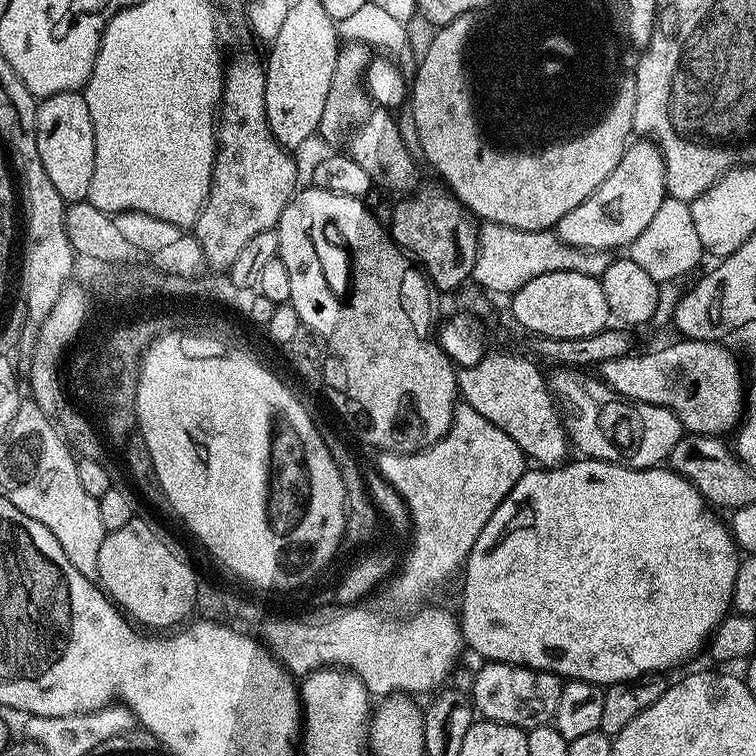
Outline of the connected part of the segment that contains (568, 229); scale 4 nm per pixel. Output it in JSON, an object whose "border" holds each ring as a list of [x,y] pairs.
{"border":[[[636,138],[625,148],[618,166],[594,190],[586,202],[574,206],[556,223],[555,233],[562,242],[588,252],[611,253],[612,248],[627,249],[654,219],[658,206],[666,199],[664,159],[660,148],[648,138]]]}

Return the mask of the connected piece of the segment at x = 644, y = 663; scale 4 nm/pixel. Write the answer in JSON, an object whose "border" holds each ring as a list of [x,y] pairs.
{"border":[[[576,459],[580,460],[565,462],[559,468],[525,471],[524,476],[518,478],[514,490],[506,494],[498,510],[490,514],[490,522],[482,526],[482,534],[478,534],[478,542],[474,542],[462,569],[464,589],[460,592],[458,619],[465,645],[469,649],[472,647],[484,662],[516,664],[519,668],[552,672],[565,681],[585,680],[601,686],[626,682],[651,672],[667,673],[667,668],[676,668],[683,660],[690,659],[699,648],[701,651],[707,645],[712,631],[729,615],[734,578],[742,559],[741,549],[732,536],[731,527],[725,521],[723,524],[716,520],[717,513],[702,493],[683,474],[672,471],[671,467],[628,468],[624,464],[611,464],[605,460]]]}

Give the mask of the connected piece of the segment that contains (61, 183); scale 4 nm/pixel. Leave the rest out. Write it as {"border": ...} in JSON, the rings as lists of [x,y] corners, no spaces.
{"border":[[[83,91],[63,92],[43,97],[36,109],[36,130],[39,157],[47,177],[65,202],[87,201],[90,178],[94,178],[94,122],[90,122],[90,110],[86,106]]]}

